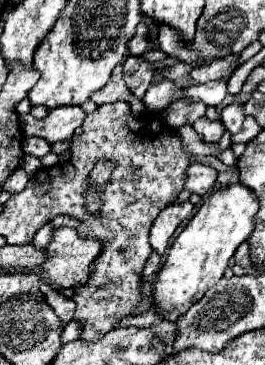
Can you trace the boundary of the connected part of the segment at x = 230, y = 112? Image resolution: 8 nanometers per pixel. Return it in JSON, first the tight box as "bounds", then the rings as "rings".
{"bounds":[222,102,244,134],"rings":[[[234,102],[234,104],[228,104],[224,110],[222,110],[222,124],[226,126],[226,130],[230,130],[232,134],[240,132],[242,126],[244,126],[244,104],[242,102]]]}

